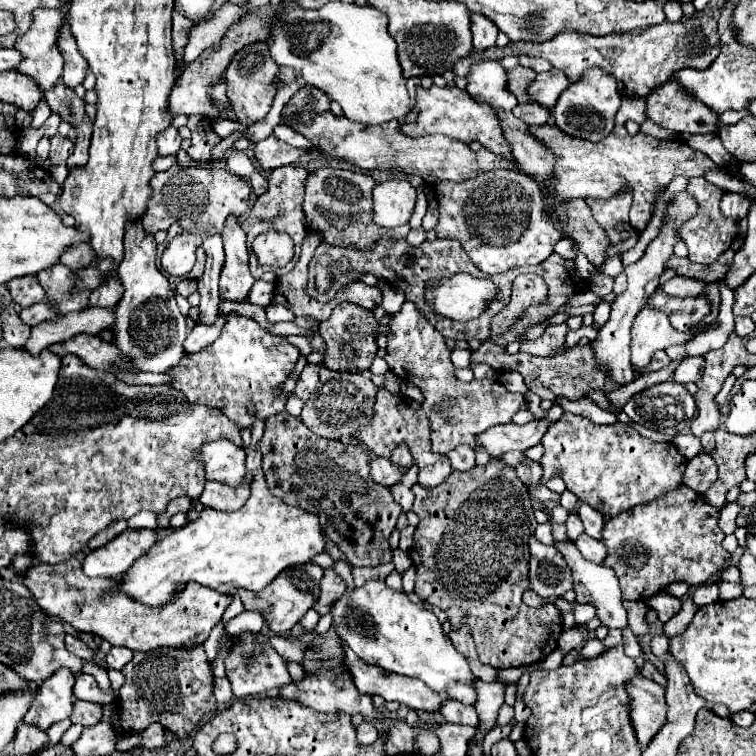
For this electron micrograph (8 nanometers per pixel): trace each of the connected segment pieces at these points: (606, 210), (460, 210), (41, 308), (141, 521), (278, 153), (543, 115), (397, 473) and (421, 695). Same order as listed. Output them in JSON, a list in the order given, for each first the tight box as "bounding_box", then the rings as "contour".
[{"bounding_box":[586,188,640,243],"contour":[[[629,188],[608,201],[587,198],[586,203],[592,209],[594,219],[606,231],[610,243],[622,243],[630,237],[640,237],[640,233],[630,225],[630,217],[628,217],[632,204]]]},{"bounding_box":[434,169,562,275],"contour":[[[496,169],[464,183],[440,181],[434,189],[440,207],[436,235],[440,239],[458,239],[472,263],[488,275],[522,265],[538,265],[552,255],[554,245],[562,239],[544,209],[544,195],[538,183],[522,171]]]},{"bounding_box":[20,301,56,327],"contour":[[[46,301],[36,303],[36,305],[20,311],[20,319],[22,319],[26,325],[30,325],[30,327],[34,327],[36,323],[48,321],[48,319],[52,319],[54,315],[56,315],[56,311],[54,311]]]},{"bounding_box":[128,510,156,529],"contour":[[[141,510],[139,513],[136,513],[136,515],[134,515],[130,521],[128,521],[128,525],[130,525],[132,529],[136,529],[136,527],[140,527],[140,529],[151,529],[153,516],[156,516],[156,514],[150,511]]]},{"bounding_box":[254,133,306,171],"contour":[[[274,133],[270,137],[258,141],[254,147],[254,155],[258,159],[258,165],[264,171],[270,171],[270,169],[276,169],[282,165],[290,165],[290,163],[298,161],[304,153],[306,153],[304,149],[290,147],[288,143],[280,141]]]},{"bounding_box":[512,103,550,125],"contour":[[[520,103],[512,109],[512,113],[522,119],[526,125],[542,125],[542,123],[548,123],[550,115],[544,107],[540,107],[538,103]]]},{"bounding_box":[370,457,404,487],"contour":[[[384,457],[372,459],[370,467],[372,467],[370,477],[376,479],[376,483],[386,485],[386,487],[394,487],[402,479],[402,475],[404,475],[398,465],[394,465],[390,459],[384,459]]]},{"bounding_box":[342,645,448,713],"contour":[[[344,645],[342,649],[344,649],[344,667],[346,667],[346,671],[350,673],[354,685],[356,685],[356,689],[358,689],[360,693],[366,693],[366,695],[374,695],[374,693],[376,693],[376,695],[384,697],[386,701],[398,701],[398,703],[408,705],[408,707],[414,709],[414,711],[422,709],[422,711],[428,711],[428,713],[436,713],[438,707],[440,707],[440,703],[448,699],[446,693],[434,693],[434,691],[432,691],[430,687],[426,687],[426,683],[420,681],[420,679],[396,675],[396,673],[390,673],[390,671],[384,671],[382,667],[372,667],[372,665],[368,665],[368,663],[364,663],[350,647]]]}]

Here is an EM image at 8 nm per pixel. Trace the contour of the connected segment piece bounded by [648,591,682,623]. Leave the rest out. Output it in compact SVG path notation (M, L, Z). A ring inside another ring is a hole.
M662 591L660 595L654 595L652 599L648 599L648 605L652 605L658 611L658 619L662 623L666 623L672 619L672 615L676 615L680 611L682 601L678 597L672 597L672 595Z

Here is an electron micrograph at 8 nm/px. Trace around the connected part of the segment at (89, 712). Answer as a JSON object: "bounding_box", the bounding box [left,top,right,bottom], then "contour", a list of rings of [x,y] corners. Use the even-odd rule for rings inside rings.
{"bounding_box":[70,701,100,725],"contour":[[[74,701],[74,711],[70,715],[72,723],[80,723],[80,725],[96,725],[100,721],[100,707],[96,703],[88,703],[88,701]]]}

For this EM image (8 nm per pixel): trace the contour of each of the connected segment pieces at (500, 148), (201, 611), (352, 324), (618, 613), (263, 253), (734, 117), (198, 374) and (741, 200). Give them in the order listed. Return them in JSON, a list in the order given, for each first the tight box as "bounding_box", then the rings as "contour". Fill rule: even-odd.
[{"bounding_box":[400,87,516,163],"contour":[[[418,87],[416,93],[416,105],[420,107],[420,115],[412,125],[402,123],[400,129],[404,135],[408,137],[422,137],[424,133],[434,135],[446,135],[452,139],[458,139],[462,143],[472,143],[472,141],[480,141],[486,149],[490,149],[492,153],[516,163],[516,159],[512,157],[512,145],[508,145],[508,141],[504,139],[504,131],[500,129],[500,119],[498,115],[484,103],[476,103],[466,91],[458,89],[458,87],[430,87],[428,91]]]},{"bounding_box":[22,559,232,651],"contour":[[[68,559],[66,563],[56,565],[32,565],[22,573],[22,583],[28,587],[28,591],[32,591],[44,615],[58,617],[76,631],[98,635],[110,645],[122,645],[132,651],[204,643],[232,601],[230,595],[222,595],[198,583],[188,583],[188,587],[180,587],[180,595],[176,595],[168,607],[144,607],[142,603],[128,599],[128,595],[118,589],[120,583],[116,579],[86,577],[78,559]]]},{"bounding_box":[320,303,380,371],"contour":[[[340,303],[340,305],[336,305],[332,312],[332,317],[328,321],[320,323],[320,335],[322,335],[322,339],[328,345],[328,351],[326,351],[324,357],[325,366],[335,371],[352,369],[352,367],[368,369],[370,363],[372,363],[372,359],[378,353],[378,343],[376,343],[376,339],[378,339],[378,327],[380,327],[380,323],[374,319],[371,310],[368,311],[364,307],[356,307],[356,303]],[[352,339],[358,339],[358,363],[348,365],[348,363],[340,361],[340,357],[338,357],[338,345],[342,341],[352,341]]]},{"bounding_box":[554,541,628,629],"contour":[[[568,541],[568,543],[554,543],[554,545],[562,551],[566,563],[568,563],[570,569],[572,569],[576,601],[578,601],[578,603],[592,603],[592,605],[596,605],[596,609],[598,609],[598,619],[602,621],[602,625],[606,625],[606,627],[610,627],[610,629],[614,629],[614,627],[624,629],[624,627],[628,625],[628,621],[626,621],[626,609],[624,609],[624,605],[622,605],[620,585],[618,585],[618,579],[616,579],[616,573],[612,571],[612,567],[596,565],[596,563],[586,561],[586,559],[580,555],[580,551],[574,547],[572,541]]]},{"bounding_box":[252,231,294,267],"contour":[[[266,231],[260,233],[252,243],[252,253],[256,255],[260,265],[270,267],[282,267],[286,265],[294,255],[294,243],[292,239],[282,231]]]},{"bounding_box":[720,109,752,125],"contour":[[[744,109],[744,111],[726,111],[726,113],[722,113],[722,117],[720,117],[720,123],[722,123],[722,125],[738,123],[740,119],[744,119],[744,117],[748,117],[748,115],[752,115],[748,109]]]},{"bounding_box":[170,315,298,427],"contour":[[[230,315],[222,335],[212,345],[198,353],[186,353],[180,359],[180,365],[172,367],[170,375],[174,379],[170,385],[178,391],[184,391],[190,403],[216,407],[238,427],[250,427],[252,421],[246,411],[248,401],[256,405],[262,419],[284,409],[288,393],[274,393],[282,389],[284,379],[294,371],[298,355],[298,347],[290,345],[284,337],[268,335],[262,327],[258,327],[256,321],[248,317]]]},{"bounding_box":[720,193,750,221],"contour":[[[724,193],[722,201],[720,201],[722,215],[732,217],[732,219],[736,219],[736,221],[742,219],[742,217],[746,217],[748,207],[750,207],[750,201],[748,201],[748,197],[744,197],[742,193]]]}]

